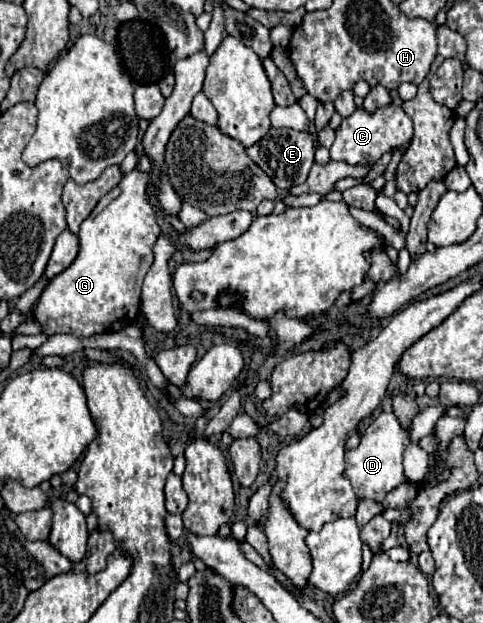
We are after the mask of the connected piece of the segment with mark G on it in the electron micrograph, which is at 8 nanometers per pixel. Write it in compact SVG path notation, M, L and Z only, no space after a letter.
M133 169L129 175L121 179L121 183L109 191L97 207L91 211L91 215L81 223L79 231L79 255L75 261L59 275L55 275L43 293L39 295L37 303L31 309L31 321L39 323L43 327L45 335L55 333L71 333L79 339L91 337L91 335L103 335L119 331L139 317L139 305L141 305L141 285L147 275L147 271L153 265L153 247L159 237L159 225L157 217L147 201L145 185L149 177L137 169Z

